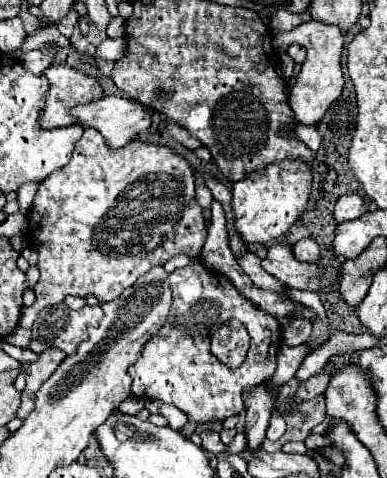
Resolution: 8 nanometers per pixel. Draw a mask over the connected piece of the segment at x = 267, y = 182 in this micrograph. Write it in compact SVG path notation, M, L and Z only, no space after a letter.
M282 160L266 168L262 174L244 178L232 184L232 212L234 230L244 244L266 244L290 230L290 226L304 212L310 196L312 172L302 162Z

